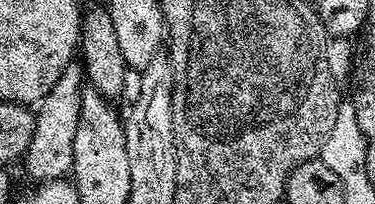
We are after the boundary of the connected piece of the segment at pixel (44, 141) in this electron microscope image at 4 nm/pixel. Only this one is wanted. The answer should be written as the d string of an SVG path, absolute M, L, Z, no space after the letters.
M70 65L55 81L50 91L44 92L35 111L31 145L25 150L23 164L25 171L36 181L65 179L73 170L75 153L75 129L79 129L81 96L83 94L83 71L80 66Z

